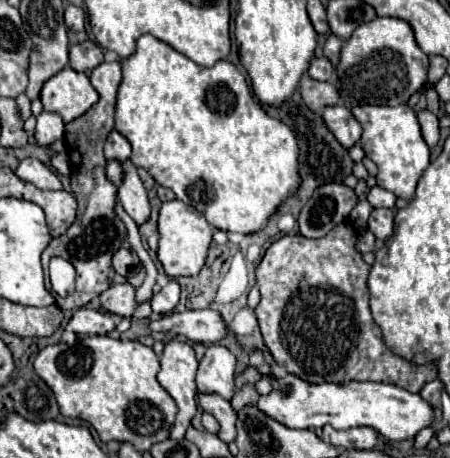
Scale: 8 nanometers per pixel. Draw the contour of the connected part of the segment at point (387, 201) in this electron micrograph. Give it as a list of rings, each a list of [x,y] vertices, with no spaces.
[[[374,186],[370,188],[368,192],[368,202],[374,206],[374,208],[392,208],[394,202],[396,202],[396,196],[380,186]]]

